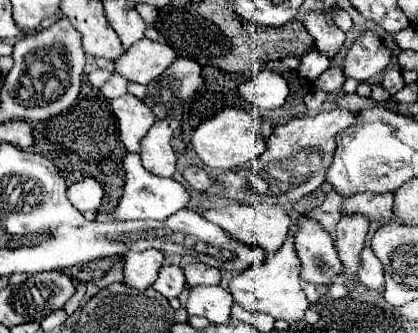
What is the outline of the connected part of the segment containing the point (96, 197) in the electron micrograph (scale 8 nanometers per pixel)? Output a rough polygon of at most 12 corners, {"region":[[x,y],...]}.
{"region":[[82,179],[68,189],[68,201],[80,211],[96,211],[102,185]]}

